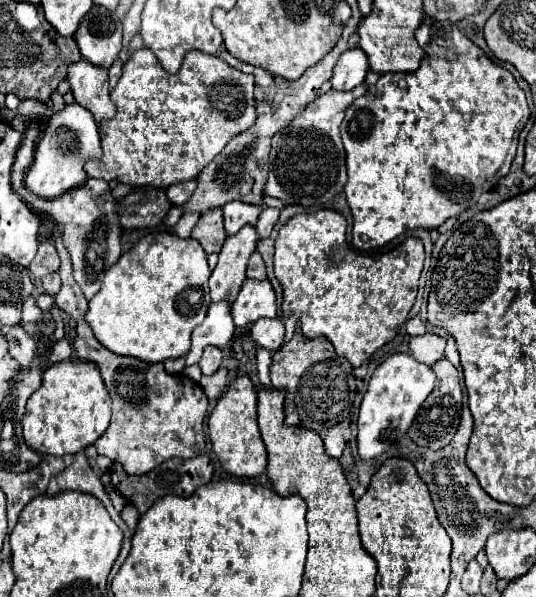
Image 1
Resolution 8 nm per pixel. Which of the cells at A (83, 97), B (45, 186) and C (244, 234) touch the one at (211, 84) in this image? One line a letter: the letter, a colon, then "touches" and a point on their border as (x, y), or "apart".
A: touches (115, 109)
B: touches (99, 144)
C: apart

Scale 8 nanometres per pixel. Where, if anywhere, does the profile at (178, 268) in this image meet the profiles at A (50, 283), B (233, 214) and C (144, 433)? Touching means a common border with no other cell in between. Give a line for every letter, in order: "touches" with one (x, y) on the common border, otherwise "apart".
A: apart
B: apart
C: touches (107, 347)

